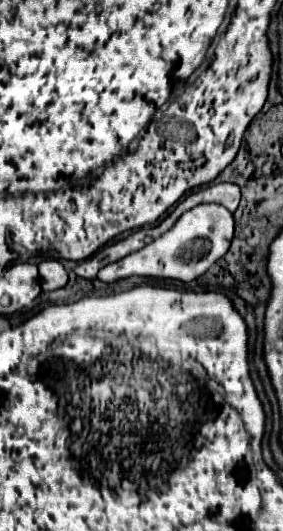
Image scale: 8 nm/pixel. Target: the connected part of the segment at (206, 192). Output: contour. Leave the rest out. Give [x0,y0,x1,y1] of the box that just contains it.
[148,183,240,237]

